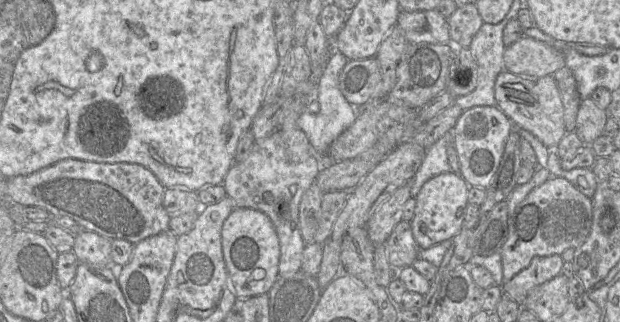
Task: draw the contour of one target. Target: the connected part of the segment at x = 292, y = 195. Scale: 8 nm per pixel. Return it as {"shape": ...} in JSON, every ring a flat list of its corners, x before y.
{"shape":[[277,129,268,137,256,140,249,156,242,162,235,162,228,171,223,186,227,196,231,197,236,208,253,208,266,214,271,220,277,233,280,244,280,275,294,273,302,268,305,241,300,231,299,205,305,191,315,182,320,171,320,162,317,153,300,163,291,162,286,154,286,143]]}

